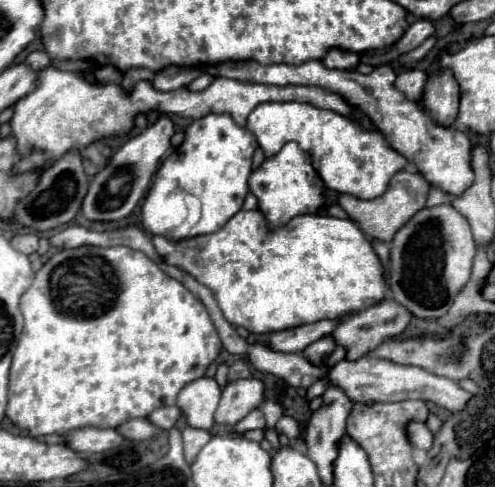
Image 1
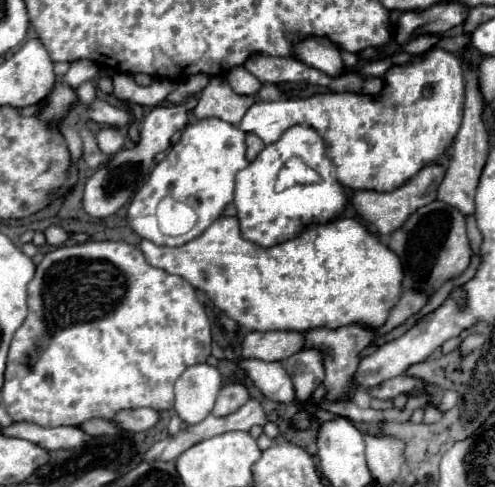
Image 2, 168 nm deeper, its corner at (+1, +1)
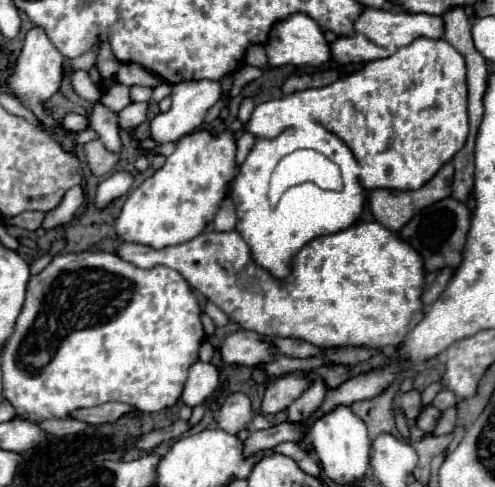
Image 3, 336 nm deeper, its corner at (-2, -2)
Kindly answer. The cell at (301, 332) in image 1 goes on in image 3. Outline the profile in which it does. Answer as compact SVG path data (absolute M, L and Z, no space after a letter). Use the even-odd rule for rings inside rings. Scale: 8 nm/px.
M238 330L228 334L216 350L220 352L222 366L256 366L258 362L264 362L274 354L274 350L256 332L250 330Z

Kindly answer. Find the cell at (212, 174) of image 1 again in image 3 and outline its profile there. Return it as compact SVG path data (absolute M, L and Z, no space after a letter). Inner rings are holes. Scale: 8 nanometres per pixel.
M196 130L178 140L166 164L146 178L126 198L114 230L122 242L166 248L196 238L206 222L210 222L226 196L226 184L238 174L234 164L236 142L230 132L212 136L206 130Z

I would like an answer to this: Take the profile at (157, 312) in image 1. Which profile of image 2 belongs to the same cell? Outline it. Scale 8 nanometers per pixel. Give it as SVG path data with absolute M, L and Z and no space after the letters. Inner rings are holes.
M89 241L81 245L63 245L49 251L43 257L43 261L37 265L35 277L29 283L27 305L29 305L29 315L13 335L9 357L7 357L5 383L1 389L1 401L7 413L13 417L13 421L27 421L41 427L59 427L59 425L81 425L95 417L113 419L113 415L117 415L117 411L123 409L139 409L139 407L151 407L155 411L171 409L173 385L179 379L179 375L191 365L205 363L207 357L211 355L211 323L203 305L197 301L195 289L179 275L171 275L163 269L149 265L137 245L129 245L123 241Z

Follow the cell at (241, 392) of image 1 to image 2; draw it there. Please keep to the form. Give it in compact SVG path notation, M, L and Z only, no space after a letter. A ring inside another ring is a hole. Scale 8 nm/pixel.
M239 381L237 383L227 383L219 391L217 403L213 407L213 415L217 415L217 417L231 415L233 411L241 409L247 401L249 401L249 391L243 383L239 383Z

